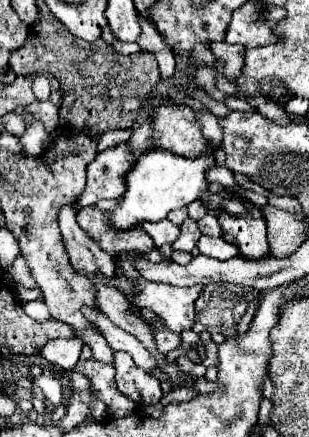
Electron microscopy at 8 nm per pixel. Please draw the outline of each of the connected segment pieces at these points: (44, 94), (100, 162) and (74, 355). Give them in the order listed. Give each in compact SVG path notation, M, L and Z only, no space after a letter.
M32 73L32 75L26 75L26 79L32 81L32 91L34 91L38 101L48 101L50 99L50 81L46 77Z
M128 143L104 149L88 165L88 183L78 197L78 207L96 205L102 199L118 199L126 191L126 173L132 169L134 155Z
M74 337L74 339L56 339L56 341L50 341L48 347L44 347L40 351L40 355L46 357L50 363L62 367L62 369L74 369L74 365L78 363L82 345L84 343L78 337Z

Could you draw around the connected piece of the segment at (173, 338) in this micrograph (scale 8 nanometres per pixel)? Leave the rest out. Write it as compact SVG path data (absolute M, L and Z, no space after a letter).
M156 331L156 345L160 353L170 353L180 345L180 335L176 335L174 331Z

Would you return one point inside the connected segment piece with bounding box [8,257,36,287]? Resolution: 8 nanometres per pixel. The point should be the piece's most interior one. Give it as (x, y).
(19, 271)

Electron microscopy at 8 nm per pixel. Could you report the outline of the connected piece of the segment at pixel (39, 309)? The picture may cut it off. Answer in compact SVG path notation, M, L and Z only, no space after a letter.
M42 299L26 301L26 303L22 303L22 309L24 309L30 317L34 317L34 319L38 319L38 321L50 319L50 313L48 313L48 309L46 309L46 305L44 305Z

